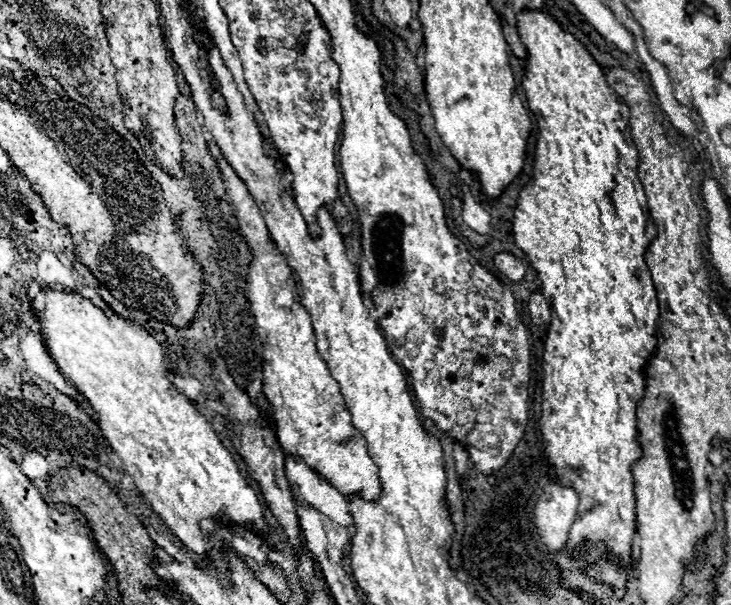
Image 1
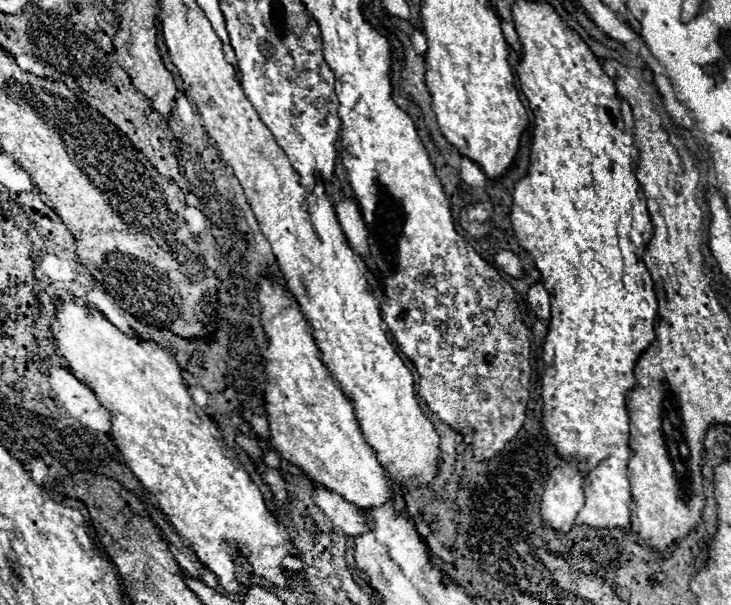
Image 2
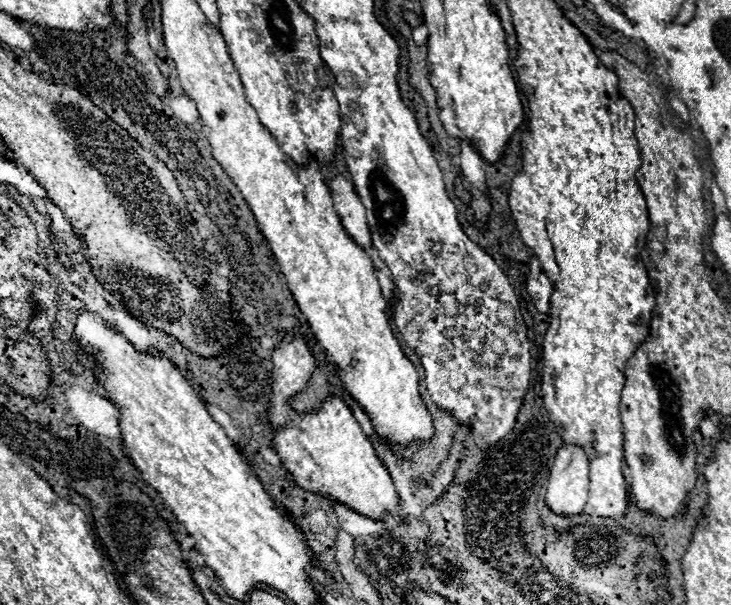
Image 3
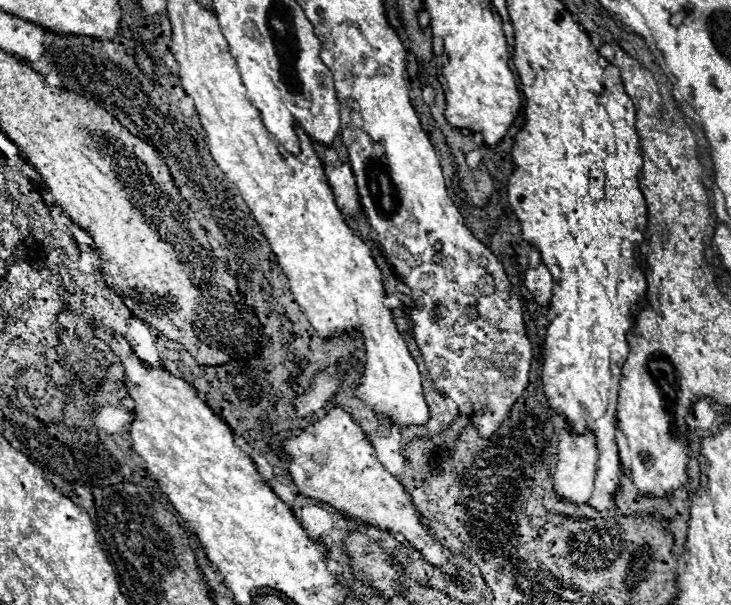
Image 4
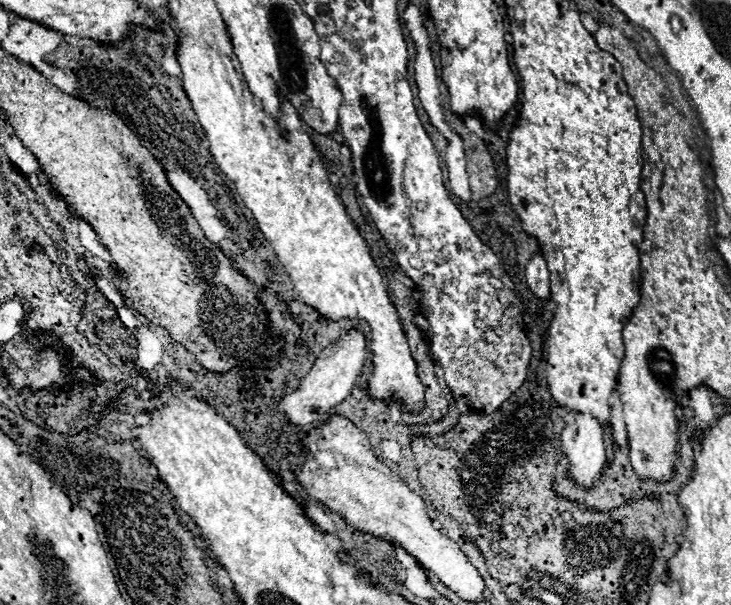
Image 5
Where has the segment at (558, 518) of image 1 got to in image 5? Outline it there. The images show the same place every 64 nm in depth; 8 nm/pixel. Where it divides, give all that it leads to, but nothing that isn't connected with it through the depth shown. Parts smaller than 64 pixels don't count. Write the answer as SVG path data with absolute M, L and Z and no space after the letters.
M590 414L570 416L562 432L562 454L568 460L566 480L580 488L592 488L606 460L600 422Z

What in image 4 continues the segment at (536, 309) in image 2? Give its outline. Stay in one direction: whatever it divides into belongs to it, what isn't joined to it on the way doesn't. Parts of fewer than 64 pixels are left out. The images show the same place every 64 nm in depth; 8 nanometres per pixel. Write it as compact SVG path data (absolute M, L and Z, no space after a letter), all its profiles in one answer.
M540 264L536 270L526 270L526 288L534 296L536 304L548 306L552 298L552 276L546 270L544 264Z

